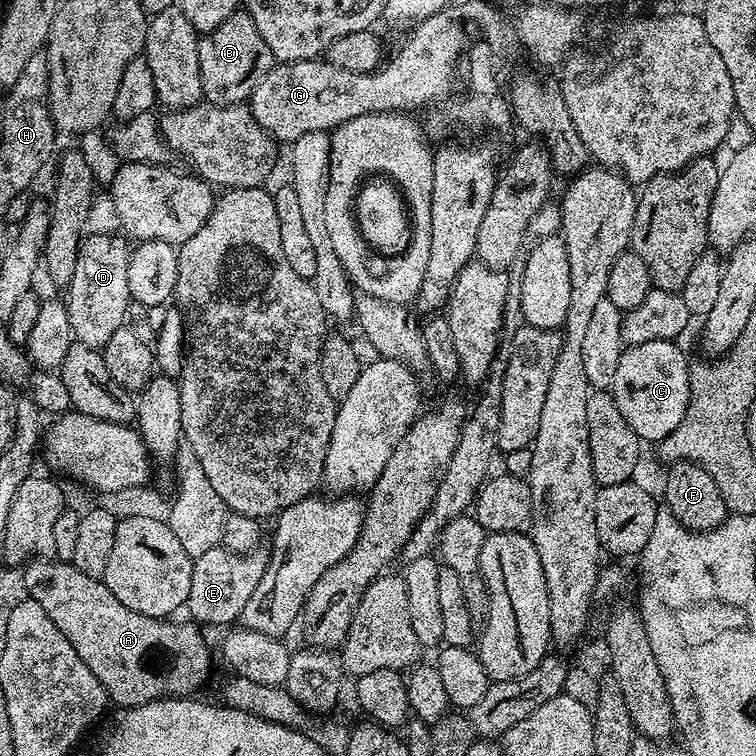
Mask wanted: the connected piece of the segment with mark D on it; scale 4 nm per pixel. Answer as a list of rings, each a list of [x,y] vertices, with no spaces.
[[[100,232],[97,236],[85,235],[74,278],[66,289],[66,307],[75,343],[97,350],[103,350],[110,338],[114,338],[114,330],[125,327],[128,307],[134,304],[130,294],[132,248],[129,241],[120,236],[111,236],[108,232]]]

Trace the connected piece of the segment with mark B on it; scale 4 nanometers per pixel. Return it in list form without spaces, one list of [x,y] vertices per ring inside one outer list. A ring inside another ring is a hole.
[[[238,10],[222,22],[213,32],[205,32],[200,36],[200,45],[198,46],[198,70],[202,78],[202,90],[204,91],[204,100],[210,104],[242,104],[251,97],[252,91],[259,86],[262,78],[270,74],[274,66],[272,51],[266,44],[262,34],[258,32],[258,26],[254,24],[254,18],[243,10]]]

